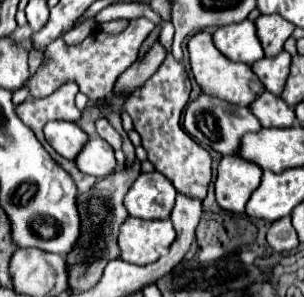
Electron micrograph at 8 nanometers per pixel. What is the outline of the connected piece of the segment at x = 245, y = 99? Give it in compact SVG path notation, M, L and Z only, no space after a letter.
M202 30L188 40L188 54L190 54L190 66L194 72L194 78L202 86L202 92L210 96L218 96L220 100L226 100L236 106L250 106L264 92L264 84L260 84L260 78L252 72L252 68L248 64L228 60L214 46L210 32Z

